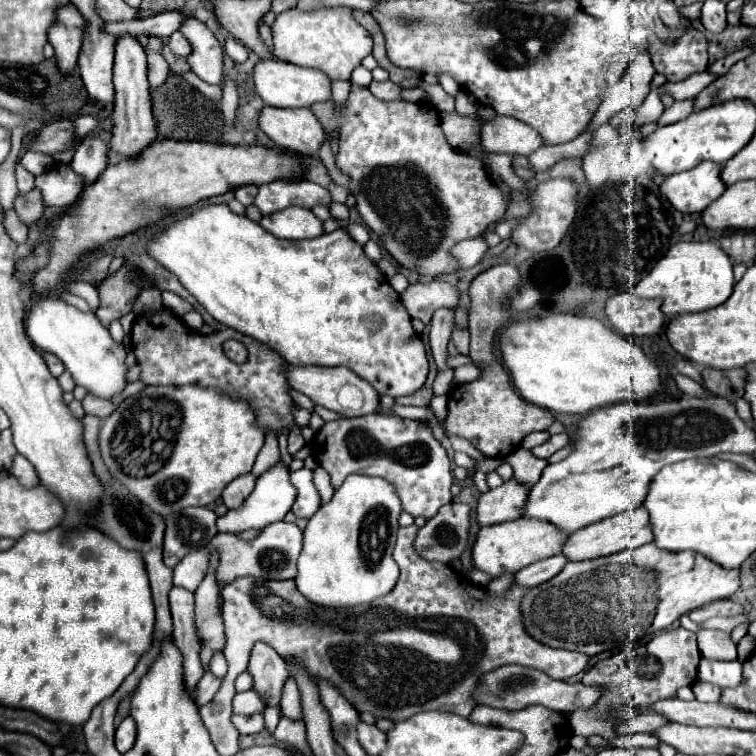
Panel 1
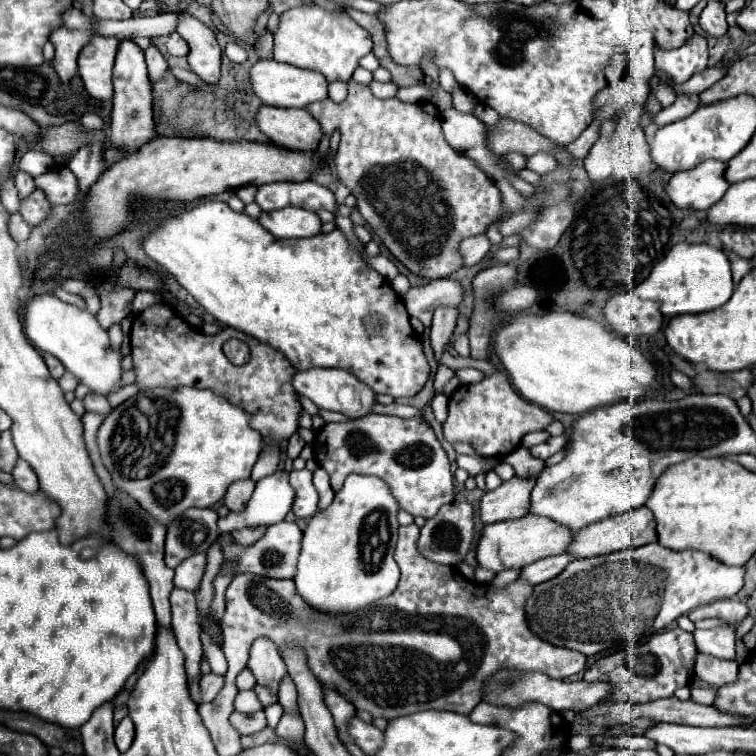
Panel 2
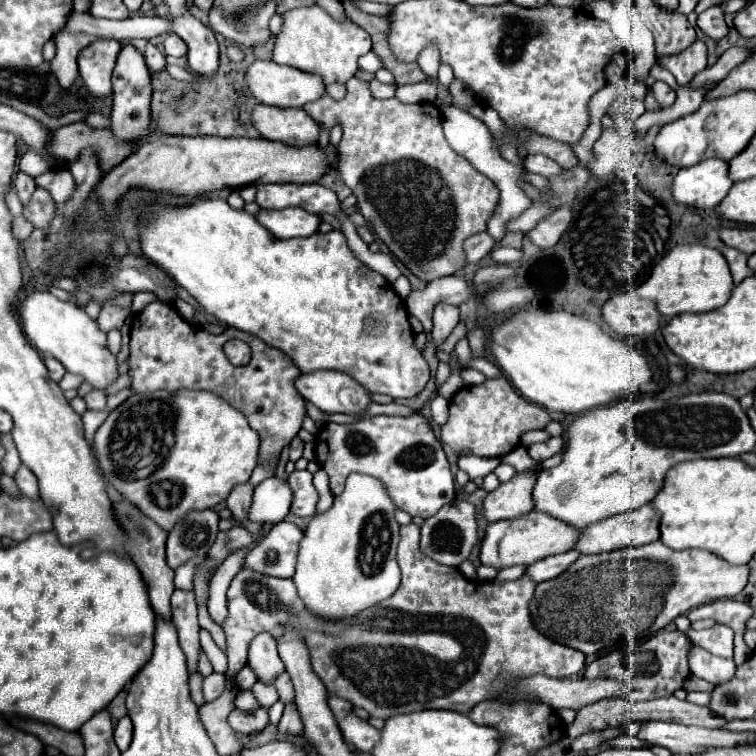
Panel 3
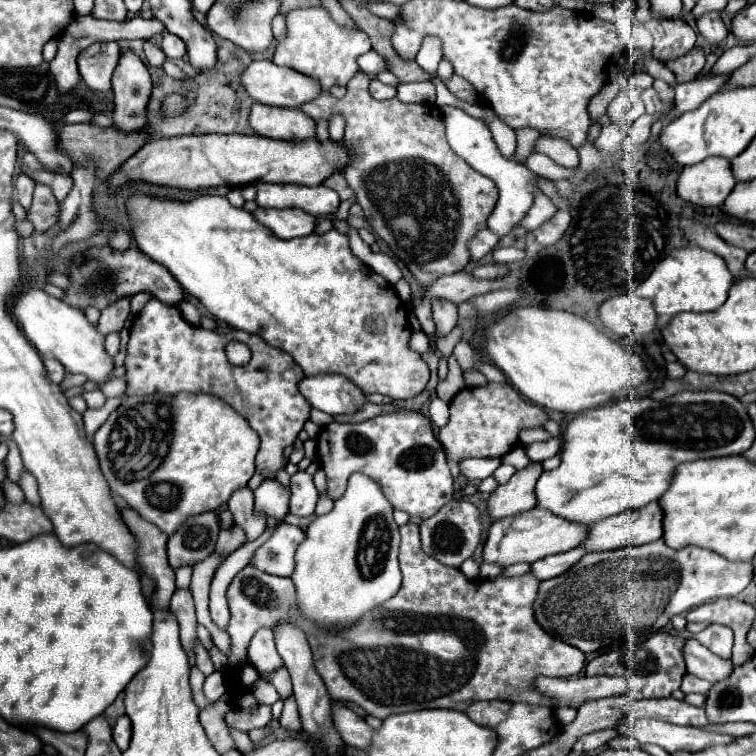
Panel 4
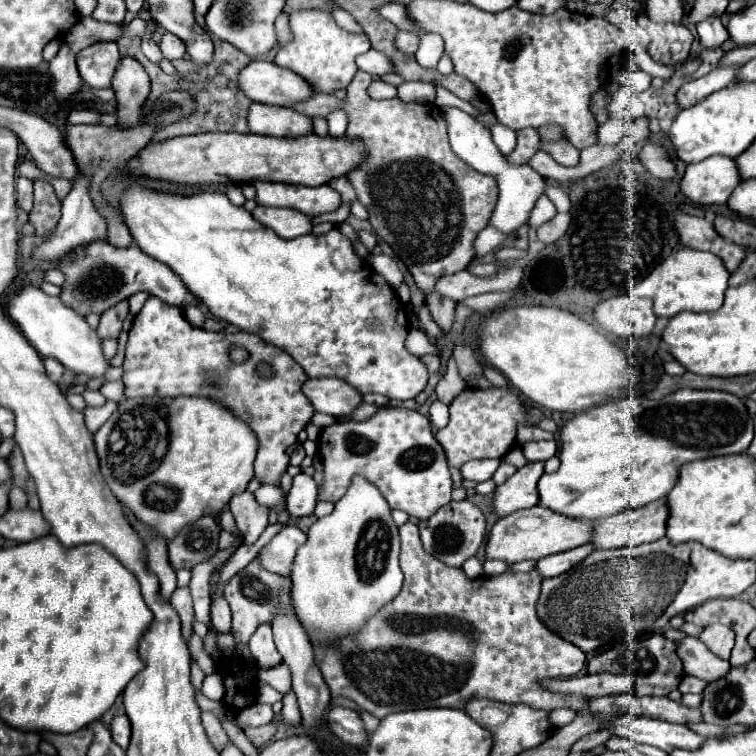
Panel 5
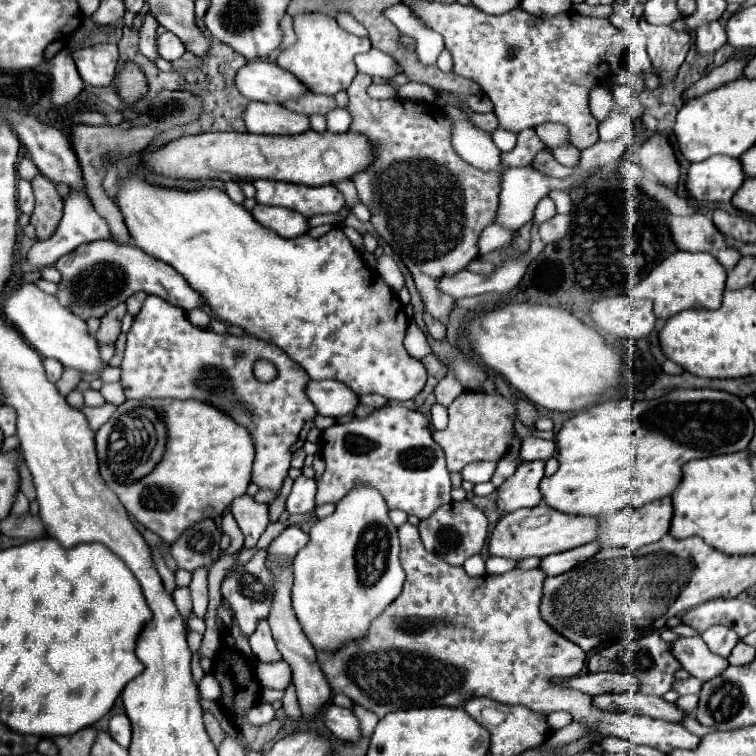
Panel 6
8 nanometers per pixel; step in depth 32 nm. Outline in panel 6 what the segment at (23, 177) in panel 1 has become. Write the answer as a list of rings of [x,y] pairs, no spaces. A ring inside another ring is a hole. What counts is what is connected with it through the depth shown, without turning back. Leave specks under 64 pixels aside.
[[[18,180],[18,208],[24,214],[32,214],[34,208],[34,194],[32,194],[32,184],[28,180]]]

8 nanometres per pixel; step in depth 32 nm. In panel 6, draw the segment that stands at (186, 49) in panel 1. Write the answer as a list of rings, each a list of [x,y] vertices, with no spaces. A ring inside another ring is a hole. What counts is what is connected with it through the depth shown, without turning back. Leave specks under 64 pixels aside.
[[[164,32],[158,38],[158,52],[160,52],[162,58],[166,58],[166,60],[172,62],[172,60],[182,58],[182,54],[186,50],[184,50],[184,44],[182,44],[182,40],[178,36],[174,36],[172,32]]]

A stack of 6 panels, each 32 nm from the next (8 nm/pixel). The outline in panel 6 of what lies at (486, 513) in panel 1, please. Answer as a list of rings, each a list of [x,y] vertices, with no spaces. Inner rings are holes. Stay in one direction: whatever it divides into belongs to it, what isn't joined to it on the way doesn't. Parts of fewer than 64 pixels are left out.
[[[524,462],[516,468],[516,472],[496,490],[498,500],[496,506],[502,510],[502,514],[520,510],[520,508],[532,508],[538,506],[542,500],[542,494],[538,490],[538,482],[544,476],[544,462]]]

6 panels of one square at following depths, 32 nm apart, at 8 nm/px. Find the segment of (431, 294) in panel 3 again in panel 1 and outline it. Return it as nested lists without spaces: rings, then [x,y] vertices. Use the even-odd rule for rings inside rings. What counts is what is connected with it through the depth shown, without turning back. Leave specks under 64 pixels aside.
[[[416,282],[410,284],[402,294],[400,294],[402,304],[406,306],[408,314],[412,318],[422,320],[424,324],[430,322],[434,310],[438,308],[454,308],[459,302],[459,293],[454,286],[446,282]]]

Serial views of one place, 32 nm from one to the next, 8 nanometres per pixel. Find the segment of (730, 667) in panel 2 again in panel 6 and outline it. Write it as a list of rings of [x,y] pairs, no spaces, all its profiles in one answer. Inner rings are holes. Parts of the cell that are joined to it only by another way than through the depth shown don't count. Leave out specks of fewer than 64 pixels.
[[[700,636],[678,638],[676,642],[672,642],[672,654],[678,658],[682,668],[690,676],[694,676],[702,682],[720,676],[720,672],[724,672],[724,668],[728,668],[728,660],[710,652]]]

